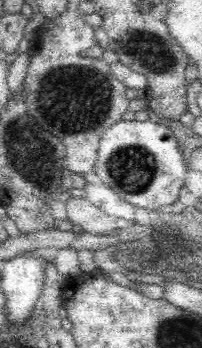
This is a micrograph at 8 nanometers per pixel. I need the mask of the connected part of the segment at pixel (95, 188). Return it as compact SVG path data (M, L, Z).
M82 175L84 189L83 196L96 207L100 207L106 215L124 219L124 221L136 221L134 217L134 207L120 199L116 192L113 192L97 175Z

